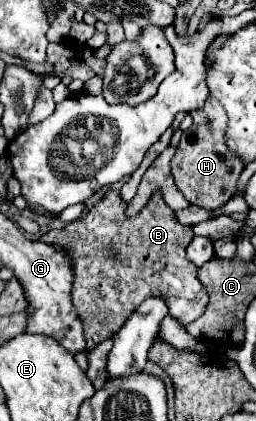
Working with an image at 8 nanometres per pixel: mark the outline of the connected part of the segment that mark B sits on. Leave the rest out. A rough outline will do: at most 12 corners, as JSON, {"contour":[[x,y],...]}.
{"contour":[[110,189],[40,237],[72,261],[86,353],[148,297],[184,327],[208,305],[192,227],[160,191]]}

